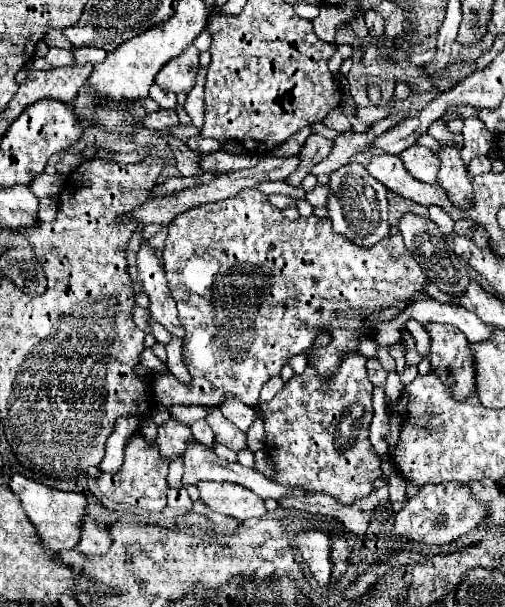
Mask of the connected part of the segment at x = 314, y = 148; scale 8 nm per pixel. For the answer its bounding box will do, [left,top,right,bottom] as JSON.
[286,133,334,185]

